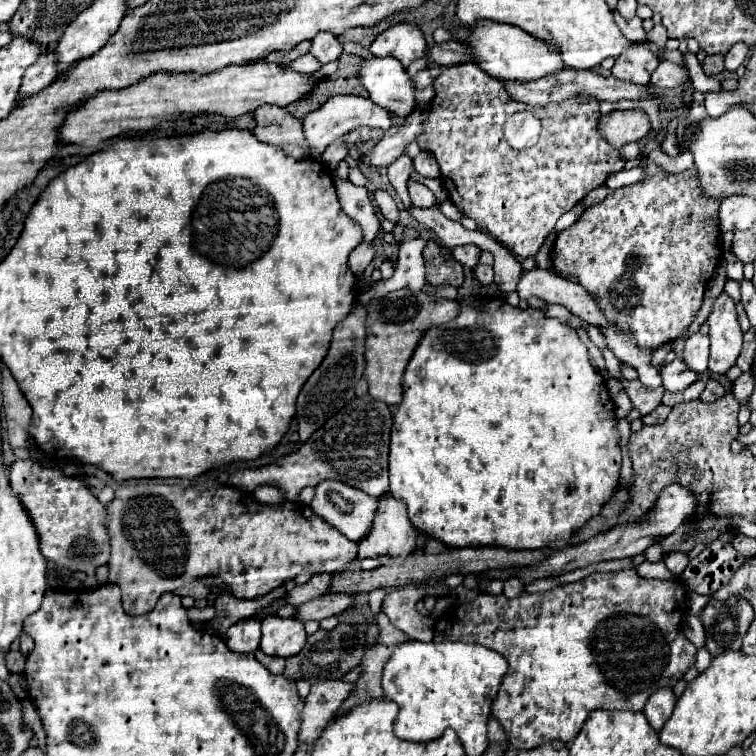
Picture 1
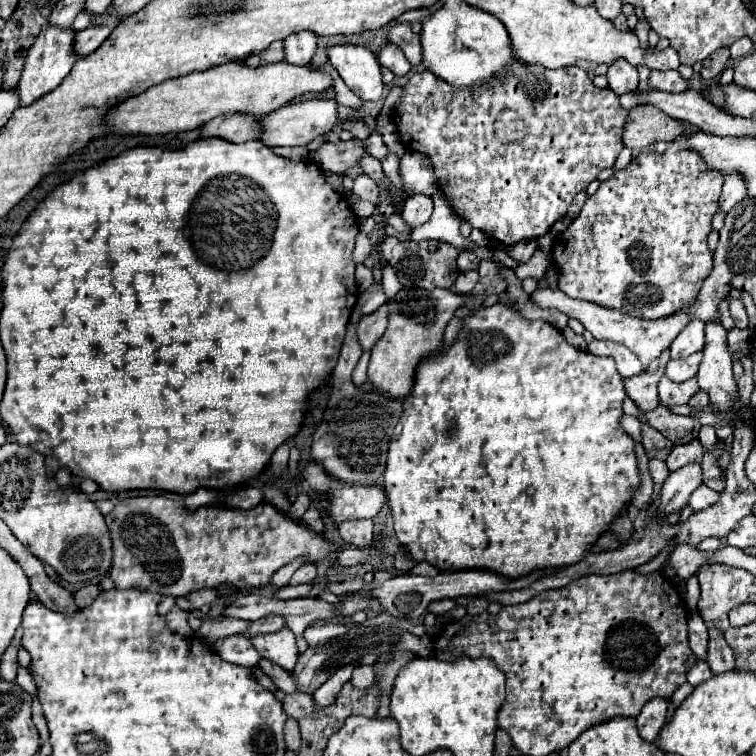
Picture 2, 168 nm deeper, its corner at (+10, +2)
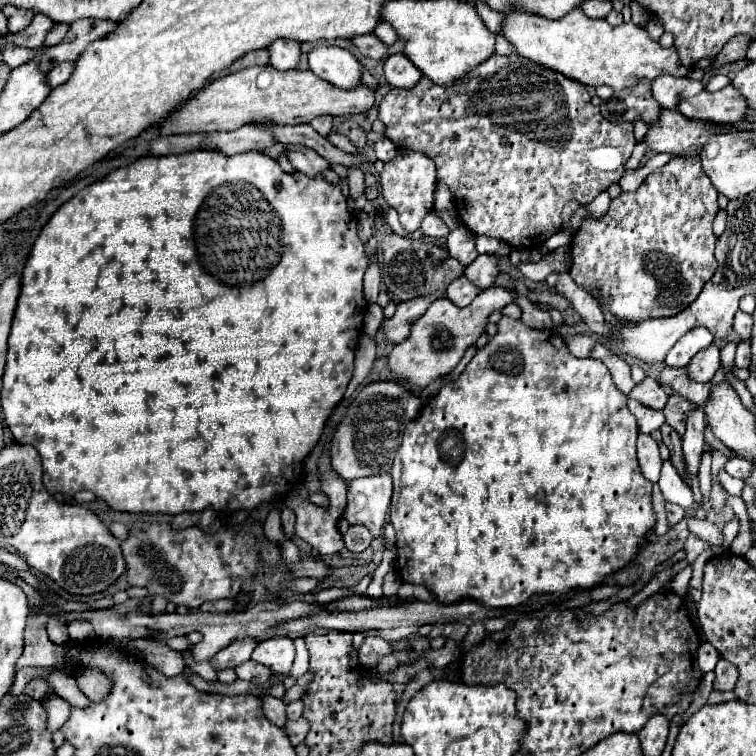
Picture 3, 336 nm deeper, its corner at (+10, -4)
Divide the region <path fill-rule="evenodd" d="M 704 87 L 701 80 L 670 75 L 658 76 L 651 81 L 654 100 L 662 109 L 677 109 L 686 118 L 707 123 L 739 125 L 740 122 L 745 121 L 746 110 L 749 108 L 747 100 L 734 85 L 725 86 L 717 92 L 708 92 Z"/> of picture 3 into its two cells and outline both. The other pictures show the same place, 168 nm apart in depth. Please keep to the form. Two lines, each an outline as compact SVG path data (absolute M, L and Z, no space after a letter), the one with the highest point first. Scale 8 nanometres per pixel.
M670 75L658 76L651 81L654 100L662 109L676 110L680 100L696 96L703 92L704 84L701 80L692 80L687 77L674 77Z
M734 85L717 92L703 90L696 96L680 100L679 112L686 118L715 124L739 125L746 119L748 104Z

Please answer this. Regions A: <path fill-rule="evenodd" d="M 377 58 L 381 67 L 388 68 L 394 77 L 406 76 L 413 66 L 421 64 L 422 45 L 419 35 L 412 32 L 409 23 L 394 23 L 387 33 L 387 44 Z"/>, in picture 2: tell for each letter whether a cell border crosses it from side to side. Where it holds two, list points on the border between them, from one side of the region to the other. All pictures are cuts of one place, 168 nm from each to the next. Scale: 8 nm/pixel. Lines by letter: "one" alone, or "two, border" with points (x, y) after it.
A: two, border (387, 43), (393, 43), (405, 55), (405, 58), (412, 66)

